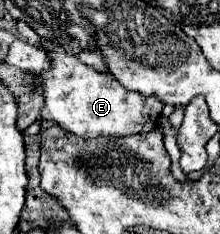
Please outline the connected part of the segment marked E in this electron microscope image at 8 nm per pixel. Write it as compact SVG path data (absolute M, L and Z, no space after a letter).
M41 38L41 46L51 58L51 66L41 74L35 74L45 98L45 106L41 110L43 120L55 120L61 128L81 138L127 136L147 132L157 126L161 110L165 106L159 98L125 90L123 86L119 86L119 82L115 82L115 78L111 78L111 74L97 72L55 42Z

